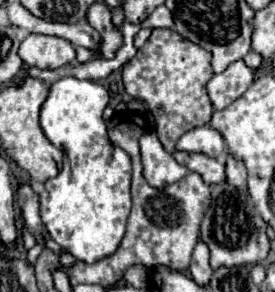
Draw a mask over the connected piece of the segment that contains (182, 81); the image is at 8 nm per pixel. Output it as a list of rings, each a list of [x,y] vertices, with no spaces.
[[[154,28],[146,44],[124,66],[122,80],[124,80],[126,92],[148,106],[150,114],[156,120],[156,134],[164,150],[170,152],[176,158],[176,162],[184,164],[190,172],[200,174],[206,184],[220,184],[226,180],[226,174],[224,174],[226,166],[220,160],[204,154],[176,152],[174,148],[182,132],[210,122],[212,102],[208,100],[208,94],[206,94],[206,82],[214,74],[210,68],[210,58],[212,58],[210,52],[192,44],[190,40],[184,40],[178,32]]]

